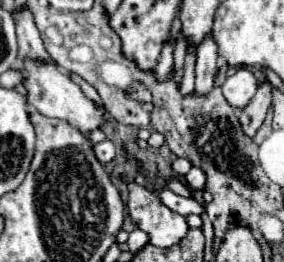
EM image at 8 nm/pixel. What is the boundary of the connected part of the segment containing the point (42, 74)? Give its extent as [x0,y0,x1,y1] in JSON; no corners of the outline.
[23,61,107,133]

